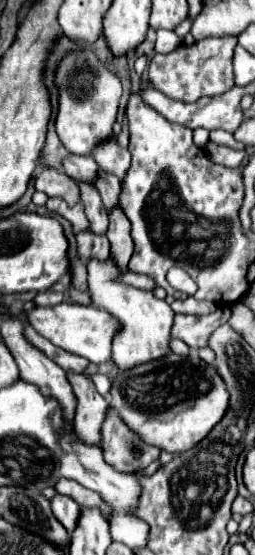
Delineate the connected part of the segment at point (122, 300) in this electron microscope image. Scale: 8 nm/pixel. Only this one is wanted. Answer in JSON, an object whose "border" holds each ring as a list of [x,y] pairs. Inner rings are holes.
{"border":[[[106,259],[104,263],[100,261],[88,263],[88,285],[92,295],[92,305],[106,309],[110,315],[114,315],[122,323],[122,331],[112,341],[112,363],[120,371],[124,371],[124,369],[130,369],[132,365],[148,363],[170,353],[170,339],[172,339],[170,331],[172,331],[174,311],[166,301],[156,299],[152,291],[118,283],[116,281],[118,275],[120,271],[110,259]]]}

